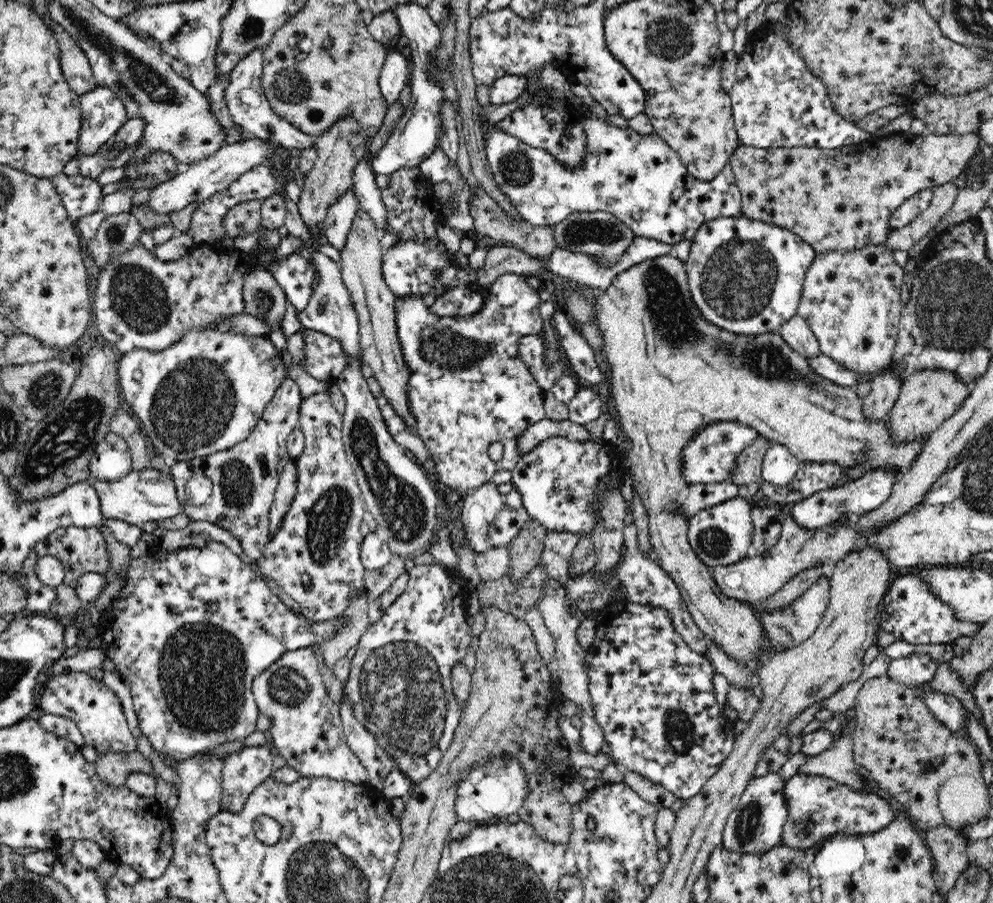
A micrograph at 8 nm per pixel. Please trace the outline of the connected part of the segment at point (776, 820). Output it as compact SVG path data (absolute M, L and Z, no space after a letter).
M768 772L766 776L750 779L744 787L736 808L728 816L723 830L724 848L736 852L762 852L772 848L777 842L782 841L782 832L790 809L786 803L786 778L782 772Z

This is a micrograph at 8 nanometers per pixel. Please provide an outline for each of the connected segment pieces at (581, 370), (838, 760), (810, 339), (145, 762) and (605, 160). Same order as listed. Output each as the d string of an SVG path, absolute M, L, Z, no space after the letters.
M560 306L552 313L552 325L558 332L558 338L562 338L560 340L562 350L570 360L572 370L577 378L584 378L593 386L608 378L608 376L600 373L592 346L588 344L584 335L578 331L572 319L566 315L566 311L562 310Z
M856 714L849 716L833 745L819 755L810 757L800 773L832 778L856 792L868 793L868 788L859 774L859 767L853 759L853 734L856 724Z
M796 314L791 316L781 327L779 335L786 344L804 358L813 357L819 352L819 342L810 330L804 317Z
M137 748L130 752L110 751L98 753L95 758L95 768L100 779L110 785L121 785L132 773L148 773L153 775L154 766L149 757Z
M588 110L584 113L583 133L586 135L586 154L577 165L566 165L556 160L544 148L525 144L517 136L500 129L498 123L490 123L479 114L479 127L484 136L484 147L494 184L506 196L522 219L536 226L558 224L573 212L610 212L627 224L635 236L656 239L675 245L690 240L701 224L720 217L742 214L742 194L736 184L730 160L712 180L700 180L689 174L679 155L660 138L640 135L632 128L620 129L603 121Z

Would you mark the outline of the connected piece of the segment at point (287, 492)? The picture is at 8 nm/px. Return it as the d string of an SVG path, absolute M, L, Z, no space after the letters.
M294 459L284 467L276 488L273 506L270 512L270 530L268 541L274 538L281 528L286 514L290 511L297 494L296 465Z

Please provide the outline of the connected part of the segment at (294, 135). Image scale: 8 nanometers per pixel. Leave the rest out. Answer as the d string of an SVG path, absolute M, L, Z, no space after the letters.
M256 48L248 52L242 60L238 61L236 67L230 72L230 83L226 89L226 102L230 115L237 125L246 130L248 134L259 136L263 140L272 140L282 144L285 149L302 149L316 146L314 137L298 130L290 124L284 117L272 110L269 100L264 95L264 89L261 84L263 74L263 48Z

